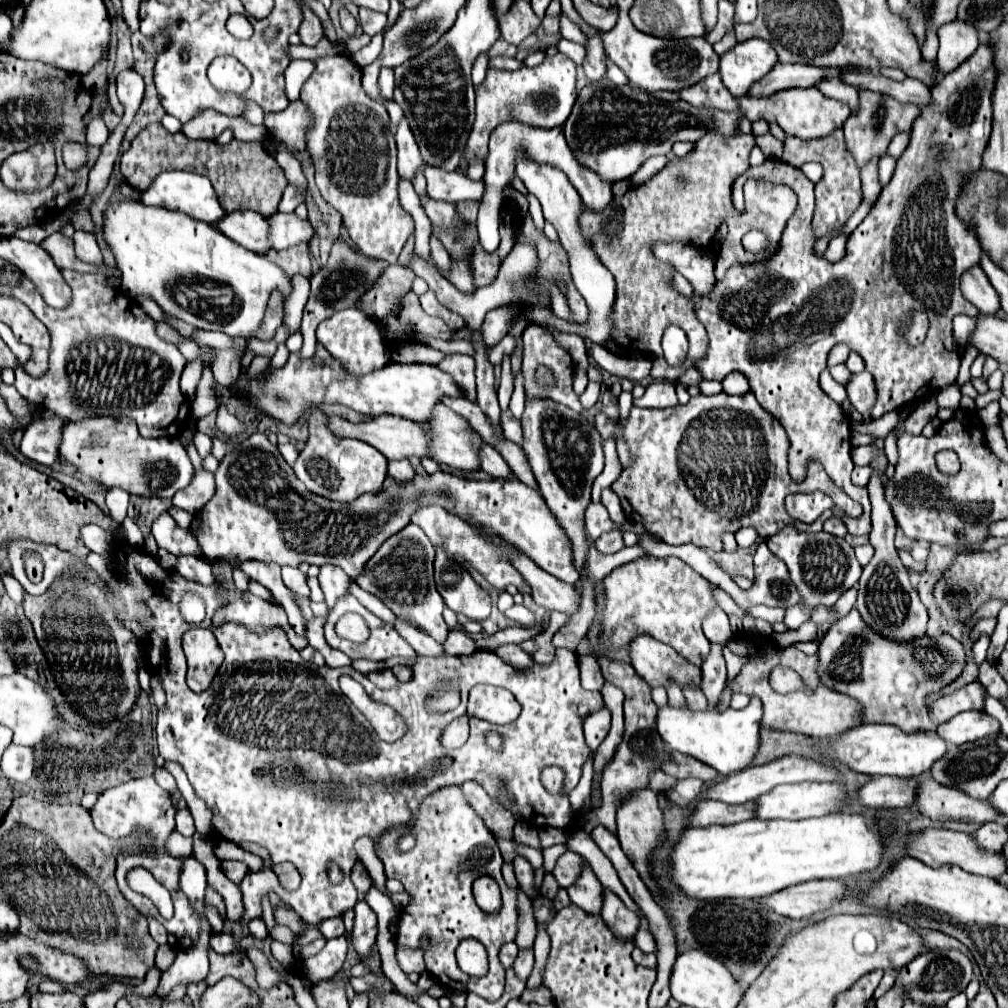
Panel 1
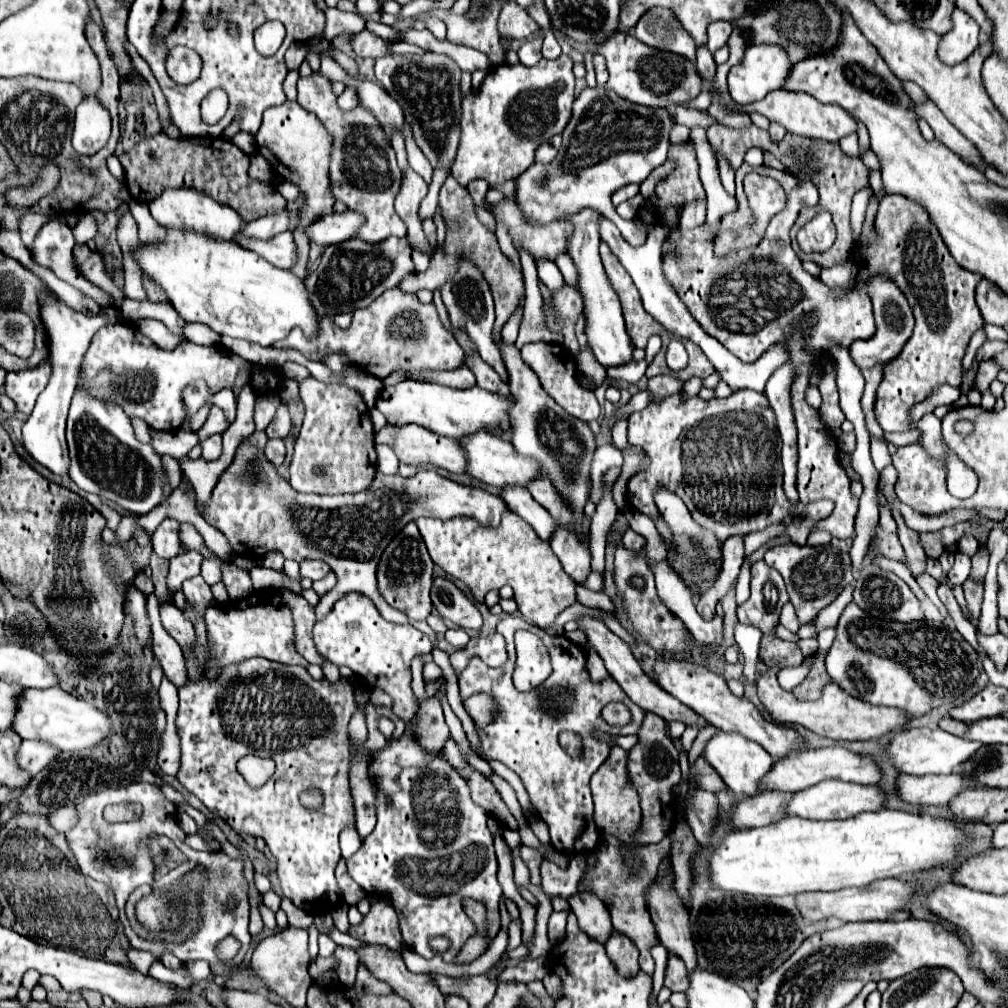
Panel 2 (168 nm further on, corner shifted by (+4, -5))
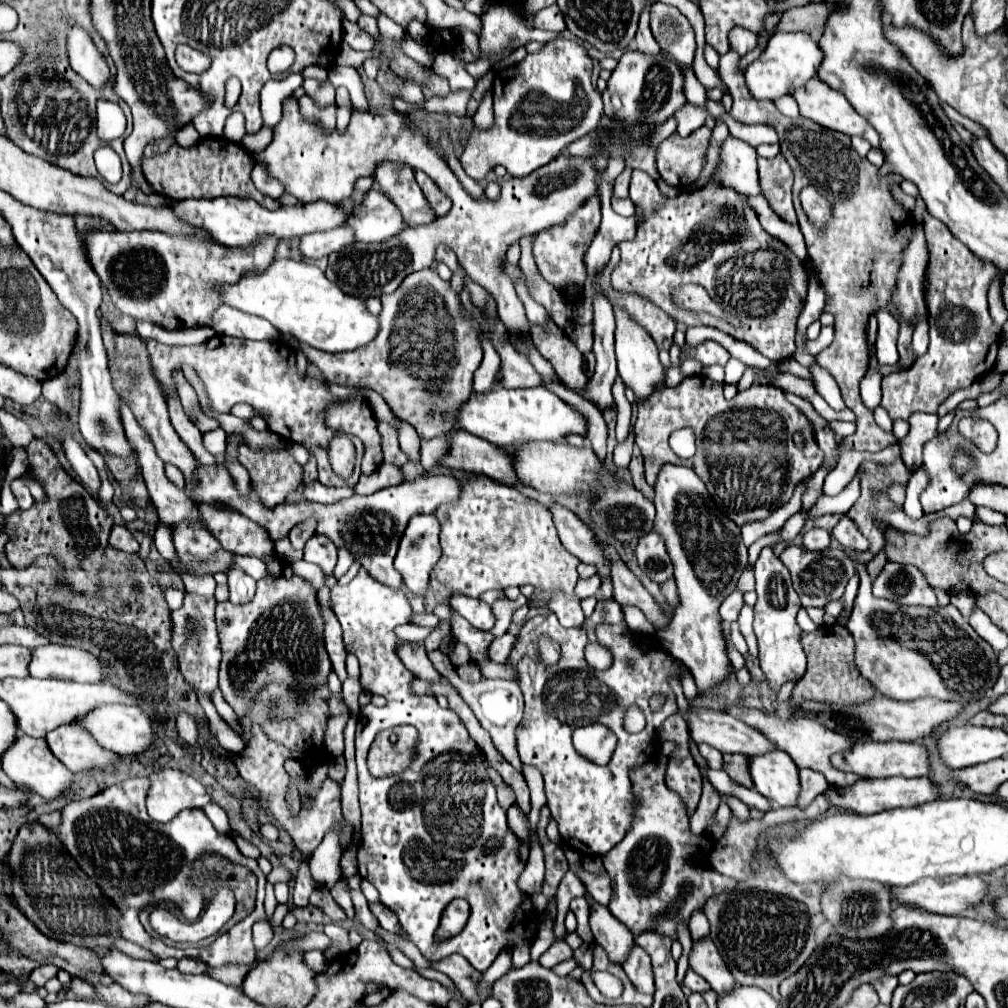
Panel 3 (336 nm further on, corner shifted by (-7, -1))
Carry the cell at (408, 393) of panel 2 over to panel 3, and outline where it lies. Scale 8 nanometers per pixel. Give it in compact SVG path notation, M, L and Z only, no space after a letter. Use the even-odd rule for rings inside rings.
M496 386L494 392L486 394L472 394L470 400L458 412L458 424L462 430L468 430L500 448L506 446L520 446L524 442L534 440L548 440L558 442L568 434L586 436L588 424L580 412L576 412L570 404L560 400L548 388L522 388L522 390L508 390Z

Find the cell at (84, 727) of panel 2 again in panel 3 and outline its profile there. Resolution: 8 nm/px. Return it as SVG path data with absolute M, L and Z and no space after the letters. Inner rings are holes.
M122 704L102 706L102 708L92 710L84 718L76 720L74 724L80 724L82 728L86 728L100 742L100 746L104 746L108 750L114 750L122 756L138 756L138 754L146 752L152 744L150 716L146 712L142 712L138 706L122 706Z

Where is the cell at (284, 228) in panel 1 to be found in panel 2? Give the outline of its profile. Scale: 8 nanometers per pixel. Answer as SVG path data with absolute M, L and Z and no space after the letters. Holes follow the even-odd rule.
M347 210L343 214L321 216L321 220L315 220L309 228L305 228L305 234L309 236L309 242L321 244L321 246L339 244L343 240L353 238L361 222L363 222L361 214Z

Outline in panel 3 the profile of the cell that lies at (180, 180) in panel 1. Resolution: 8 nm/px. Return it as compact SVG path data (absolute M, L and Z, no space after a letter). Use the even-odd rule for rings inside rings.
M212 198L212 200L182 200L174 204L174 210L178 218L186 220L188 224L196 228L204 228L210 232L214 240L218 240L224 246L244 246L244 244L256 244L260 236L276 236L278 240L288 238L300 238L304 234L312 232L324 232L338 226L344 226L346 220L352 216L342 206L328 204L324 200L310 202L310 204L282 204L278 210L266 210L254 200L244 198Z

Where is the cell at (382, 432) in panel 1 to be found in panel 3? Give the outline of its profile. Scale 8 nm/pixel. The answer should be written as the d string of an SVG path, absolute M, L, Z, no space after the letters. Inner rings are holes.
M452 430L448 440L450 454L444 458L446 468L478 472L508 486L518 484L514 458L504 448L488 444L488 440L480 440L464 430Z

